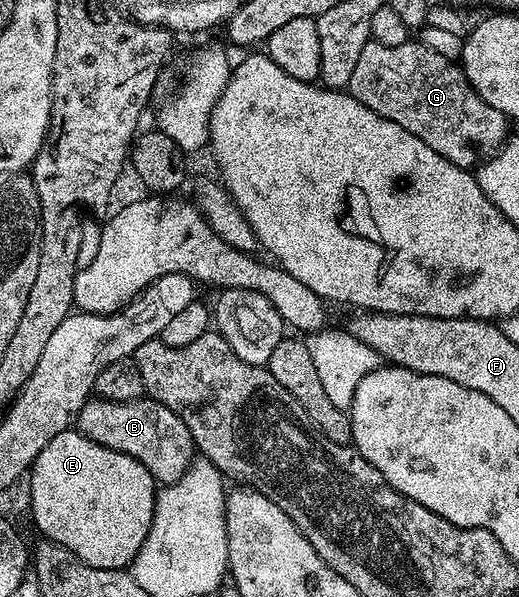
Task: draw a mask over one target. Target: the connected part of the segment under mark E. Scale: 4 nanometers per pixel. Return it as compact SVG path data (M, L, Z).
M70 427L39 451L28 481L29 505L42 538L62 545L76 560L96 569L132 566L147 531L151 531L159 492L151 471L139 459L111 451Z

